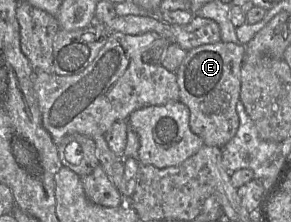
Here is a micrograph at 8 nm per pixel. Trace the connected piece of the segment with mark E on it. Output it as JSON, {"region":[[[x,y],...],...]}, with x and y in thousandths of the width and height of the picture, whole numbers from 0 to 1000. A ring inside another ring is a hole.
{"region":[[[756,185],[643,230],[605,320],[615,455],[646,482],[653,577],[698,626],[704,653],[763,671],[818,590],[821,527],[811,473],[825,450],[838,257],[842,203]]]}

